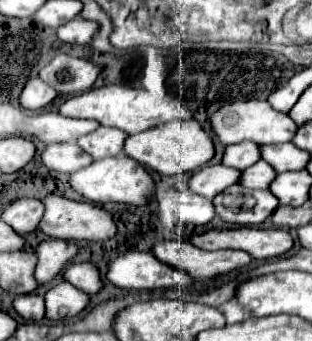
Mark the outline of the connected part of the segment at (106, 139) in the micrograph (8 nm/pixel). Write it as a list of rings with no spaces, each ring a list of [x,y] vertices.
[[[98,126],[94,132],[80,136],[76,142],[82,150],[86,150],[94,160],[108,158],[108,156],[118,156],[122,154],[122,142],[126,134],[118,128],[108,128],[108,126]]]

